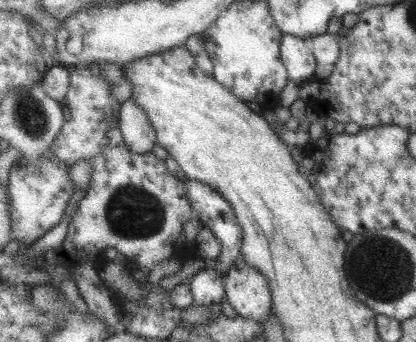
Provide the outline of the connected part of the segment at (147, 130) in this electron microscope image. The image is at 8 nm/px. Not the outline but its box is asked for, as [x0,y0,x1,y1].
[119,98,156,154]

